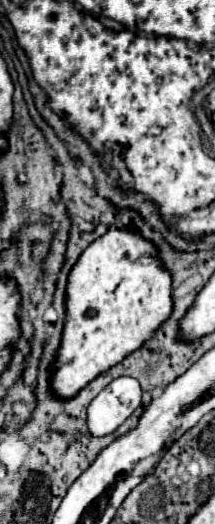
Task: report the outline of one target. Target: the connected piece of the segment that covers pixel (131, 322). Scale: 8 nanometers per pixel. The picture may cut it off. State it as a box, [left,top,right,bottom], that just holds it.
[50,228,172,400]

